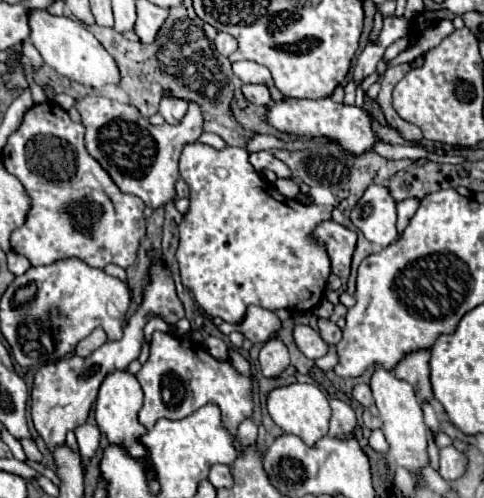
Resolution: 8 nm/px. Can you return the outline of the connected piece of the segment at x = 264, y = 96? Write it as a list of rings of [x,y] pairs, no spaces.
[[[245,84],[243,86],[243,94],[249,102],[257,104],[257,106],[269,106],[271,104],[271,94],[265,86],[255,86],[255,84]]]

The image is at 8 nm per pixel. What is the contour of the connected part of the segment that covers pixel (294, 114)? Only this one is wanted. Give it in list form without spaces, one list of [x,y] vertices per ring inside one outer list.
[[[285,98],[283,102],[277,102],[269,108],[267,120],[277,130],[297,134],[297,136],[329,136],[341,144],[343,150],[351,154],[361,154],[365,150],[371,150],[371,146],[377,142],[377,136],[371,130],[367,114],[357,106],[345,106],[337,104],[331,98],[319,98],[319,100],[295,100]]]

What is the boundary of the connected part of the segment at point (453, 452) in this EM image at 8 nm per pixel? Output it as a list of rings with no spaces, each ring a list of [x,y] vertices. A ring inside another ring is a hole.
[[[447,446],[447,448],[439,450],[439,456],[441,456],[439,474],[445,480],[453,482],[453,480],[457,480],[457,478],[463,476],[465,466],[467,466],[467,456],[463,452],[459,452],[455,446]]]

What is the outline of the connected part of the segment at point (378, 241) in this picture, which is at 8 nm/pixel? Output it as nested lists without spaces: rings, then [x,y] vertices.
[[[369,186],[351,212],[351,222],[377,248],[397,240],[395,202],[385,186]]]

